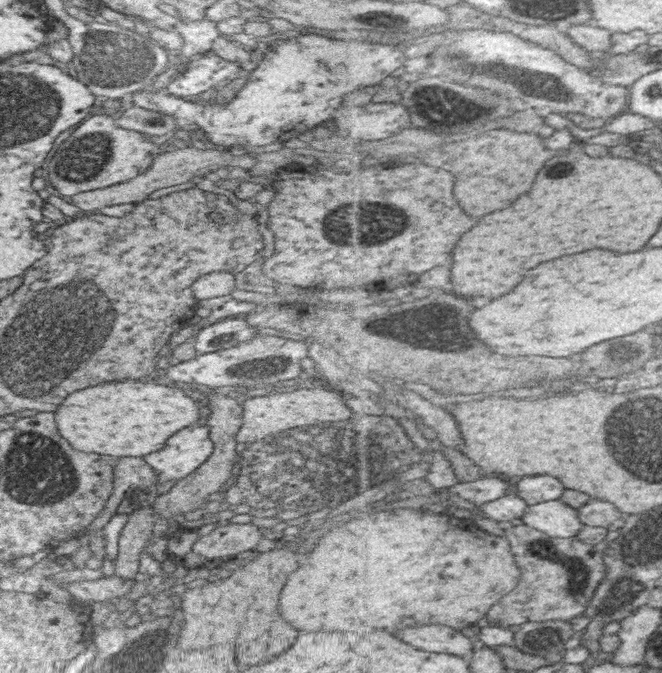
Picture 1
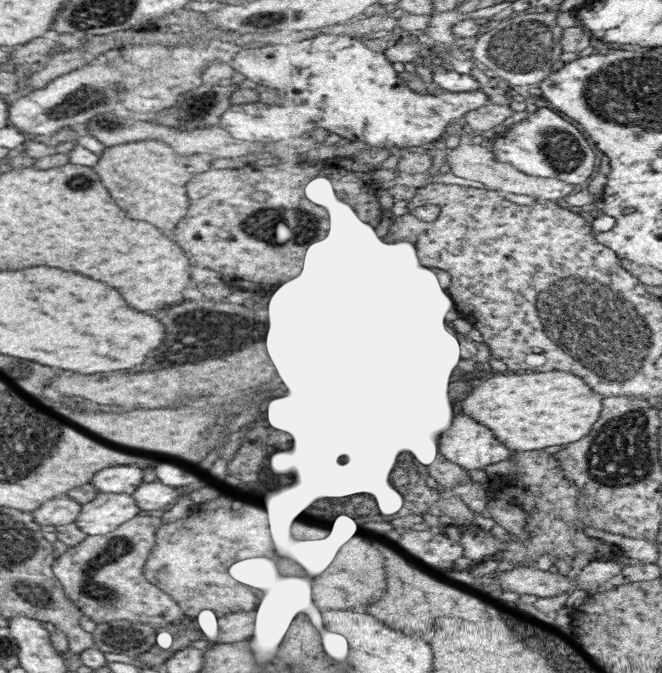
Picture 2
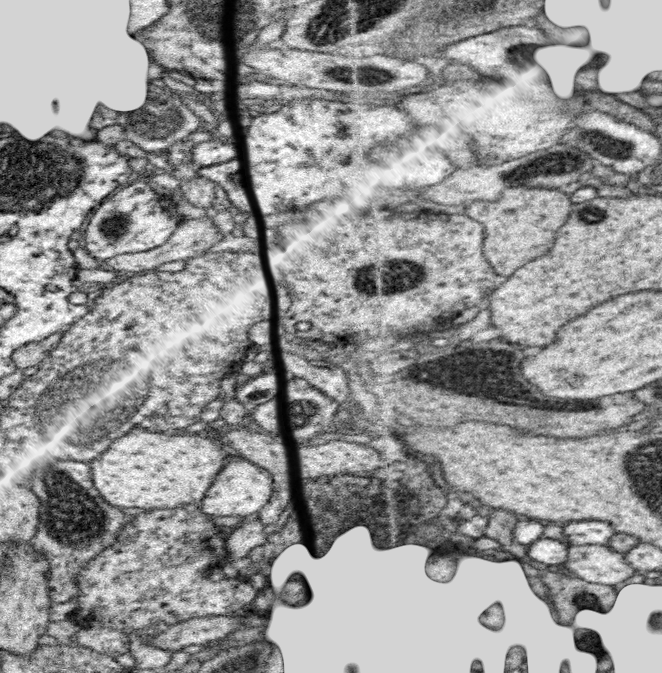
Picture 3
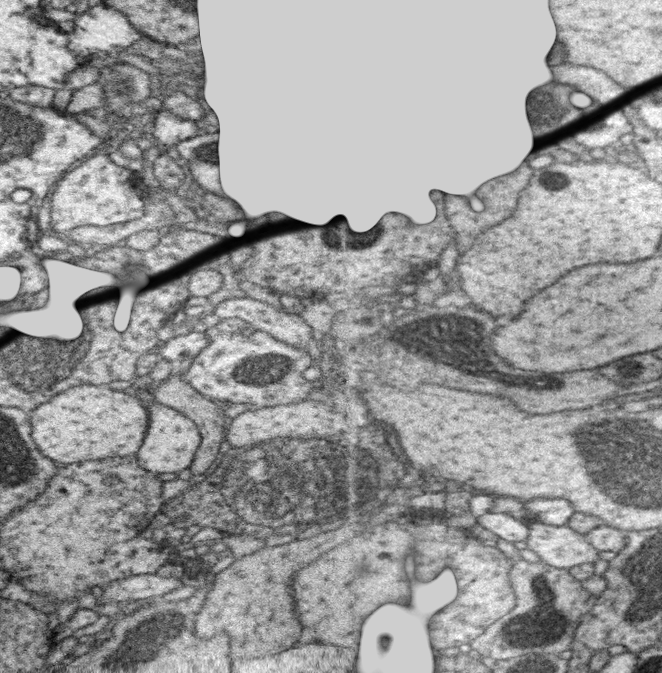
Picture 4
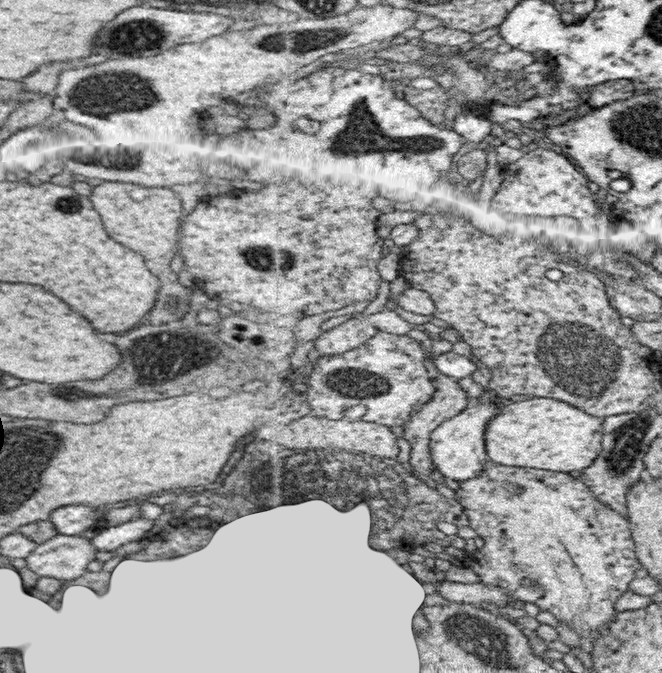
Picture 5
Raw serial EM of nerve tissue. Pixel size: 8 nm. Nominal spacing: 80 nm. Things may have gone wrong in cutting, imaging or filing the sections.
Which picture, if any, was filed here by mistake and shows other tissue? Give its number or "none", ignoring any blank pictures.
none

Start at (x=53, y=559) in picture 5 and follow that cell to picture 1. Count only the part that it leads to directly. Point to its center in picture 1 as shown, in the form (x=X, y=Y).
(x=556, y=518)

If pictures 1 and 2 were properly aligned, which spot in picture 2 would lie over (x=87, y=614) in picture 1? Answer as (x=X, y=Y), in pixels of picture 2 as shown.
(x=570, y=610)

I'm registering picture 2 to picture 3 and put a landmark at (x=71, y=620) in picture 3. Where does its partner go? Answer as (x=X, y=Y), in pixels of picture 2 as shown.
(x=631, y=554)

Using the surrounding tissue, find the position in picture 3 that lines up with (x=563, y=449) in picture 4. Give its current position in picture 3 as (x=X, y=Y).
(x=607, y=469)

